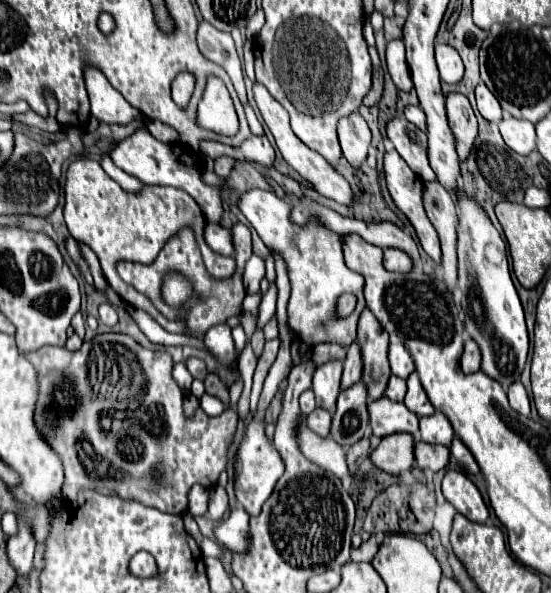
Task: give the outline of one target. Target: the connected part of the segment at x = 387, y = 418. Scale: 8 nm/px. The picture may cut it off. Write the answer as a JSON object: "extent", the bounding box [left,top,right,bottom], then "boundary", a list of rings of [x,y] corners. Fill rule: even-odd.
{"extent":[368,397,418,437],"boundary":[[[386,397],[368,403],[370,429],[374,437],[386,437],[392,433],[418,433],[418,417],[404,409],[404,403],[388,401]]]}

